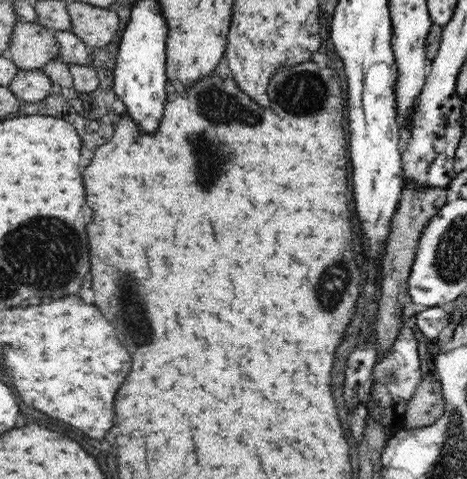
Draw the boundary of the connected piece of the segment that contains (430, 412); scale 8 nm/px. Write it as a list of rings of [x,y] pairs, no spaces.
[[[431,372],[418,383],[412,399],[408,402],[403,428],[412,430],[430,426],[438,420],[444,409],[441,382],[438,375]]]

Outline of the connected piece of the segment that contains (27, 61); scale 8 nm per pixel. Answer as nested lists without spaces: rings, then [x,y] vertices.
[[[18,20],[13,26],[9,38],[9,47],[6,56],[19,68],[19,70],[41,69],[51,58],[57,57],[59,44],[56,42],[52,30],[38,22]]]

